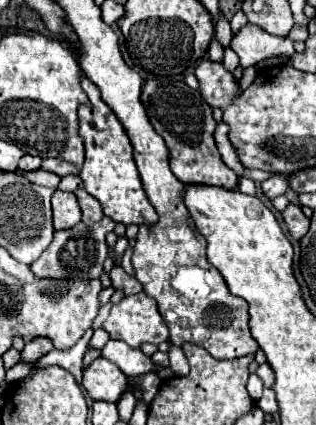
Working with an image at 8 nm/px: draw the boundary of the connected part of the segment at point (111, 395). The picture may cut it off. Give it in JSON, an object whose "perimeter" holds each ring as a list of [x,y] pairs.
{"perimeter":[[[98,357],[98,359],[94,359],[84,371],[82,371],[82,387],[88,391],[88,395],[94,399],[94,401],[98,401],[98,399],[102,399],[102,401],[112,401],[112,403],[116,403],[118,399],[120,399],[120,395],[126,391],[126,375],[112,363],[112,361],[108,361],[108,359],[104,359],[104,357]]]}

